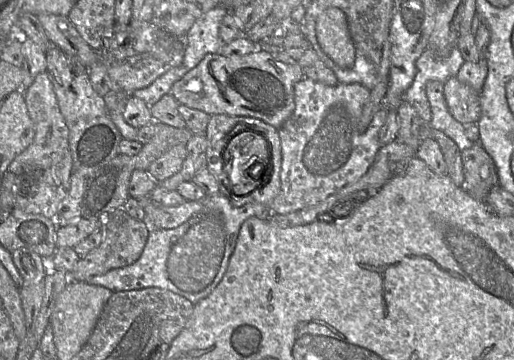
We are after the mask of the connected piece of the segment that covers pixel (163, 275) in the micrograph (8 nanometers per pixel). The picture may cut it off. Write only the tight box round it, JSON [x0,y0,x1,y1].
[85,193,272,305]

